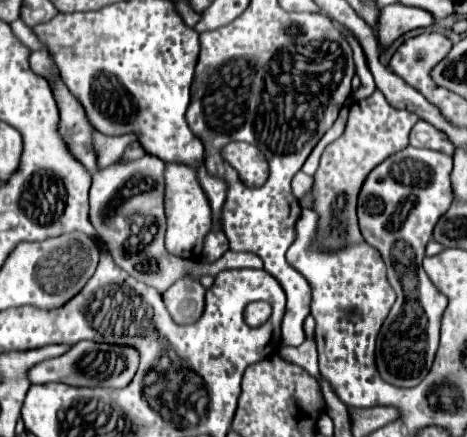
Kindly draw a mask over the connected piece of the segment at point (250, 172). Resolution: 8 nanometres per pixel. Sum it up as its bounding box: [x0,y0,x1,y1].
[222,142,268,186]

